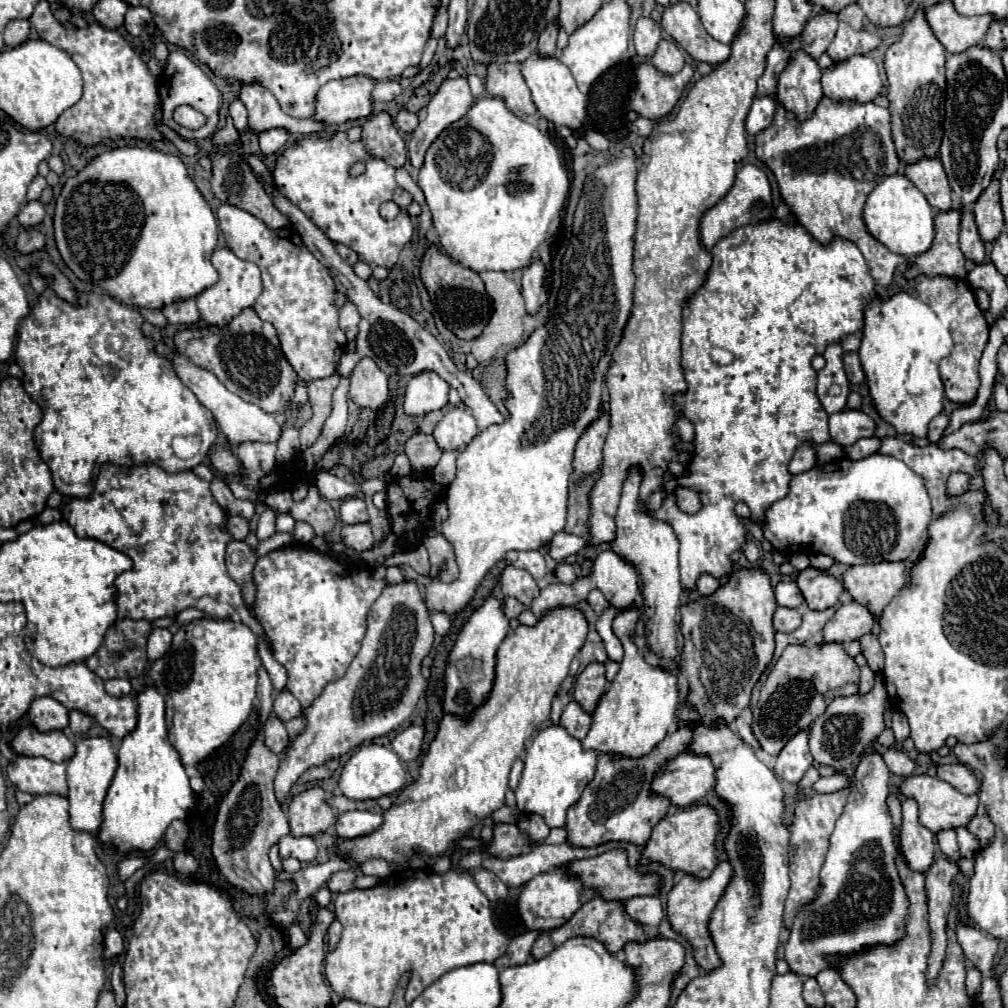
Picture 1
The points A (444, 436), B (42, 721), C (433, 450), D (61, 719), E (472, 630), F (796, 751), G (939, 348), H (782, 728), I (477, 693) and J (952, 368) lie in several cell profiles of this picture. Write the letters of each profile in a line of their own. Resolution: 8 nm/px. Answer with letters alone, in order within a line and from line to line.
A
B D
C
E I
F
G
H
J

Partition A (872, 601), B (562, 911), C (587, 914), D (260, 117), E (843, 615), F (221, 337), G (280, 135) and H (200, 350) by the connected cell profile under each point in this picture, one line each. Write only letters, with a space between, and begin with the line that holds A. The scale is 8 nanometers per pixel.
A
B
C
D
E
F H
G

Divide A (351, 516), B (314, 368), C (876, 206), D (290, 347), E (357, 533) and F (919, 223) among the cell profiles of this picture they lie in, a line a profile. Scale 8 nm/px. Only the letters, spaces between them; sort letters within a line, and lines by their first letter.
A
B D
C F
E

